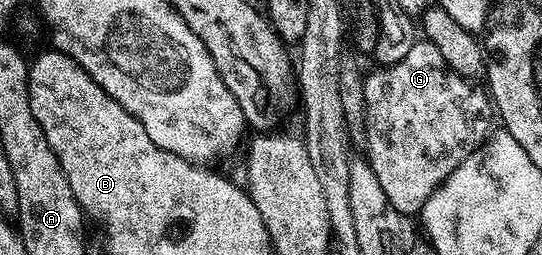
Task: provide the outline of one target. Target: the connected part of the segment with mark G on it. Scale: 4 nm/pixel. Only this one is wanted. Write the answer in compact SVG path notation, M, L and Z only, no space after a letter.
M418 40L412 44L404 59L391 66L379 65L365 75L364 100L367 101L366 141L364 157L388 196L388 204L403 216L417 215L428 196L473 150L483 146L492 133L492 99L481 85L457 74L440 56L436 44Z

